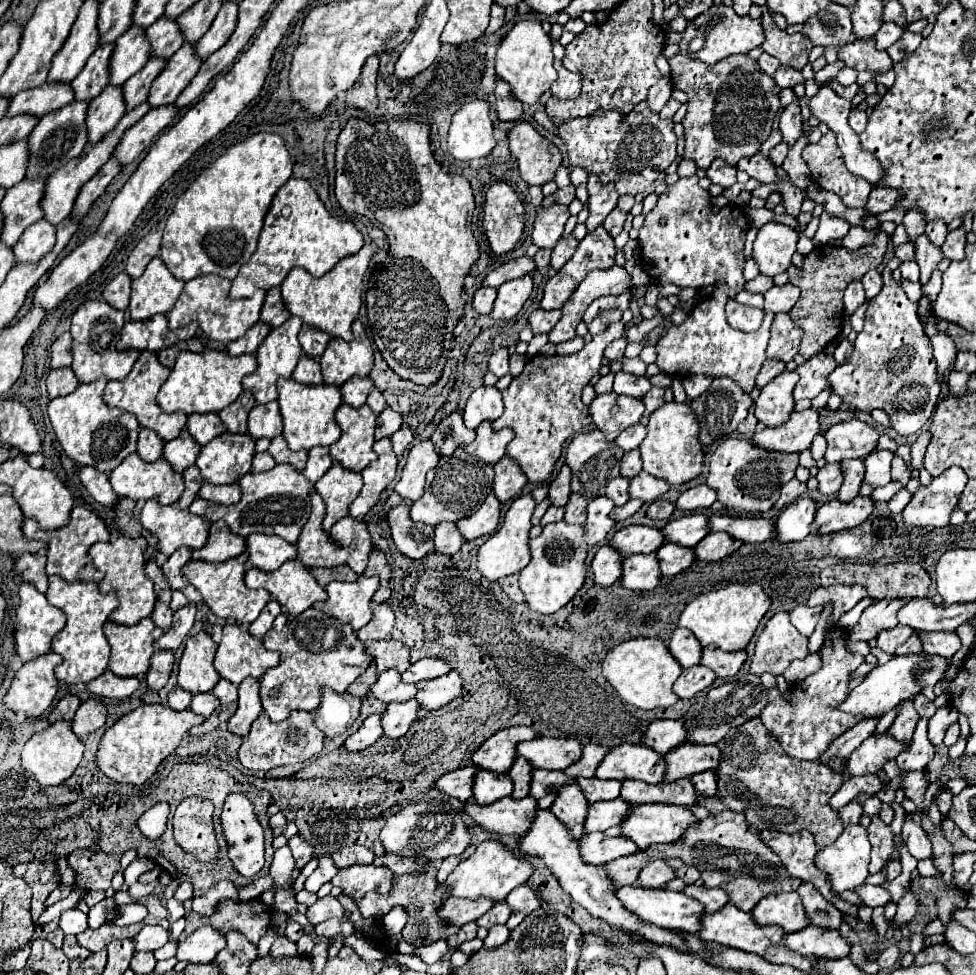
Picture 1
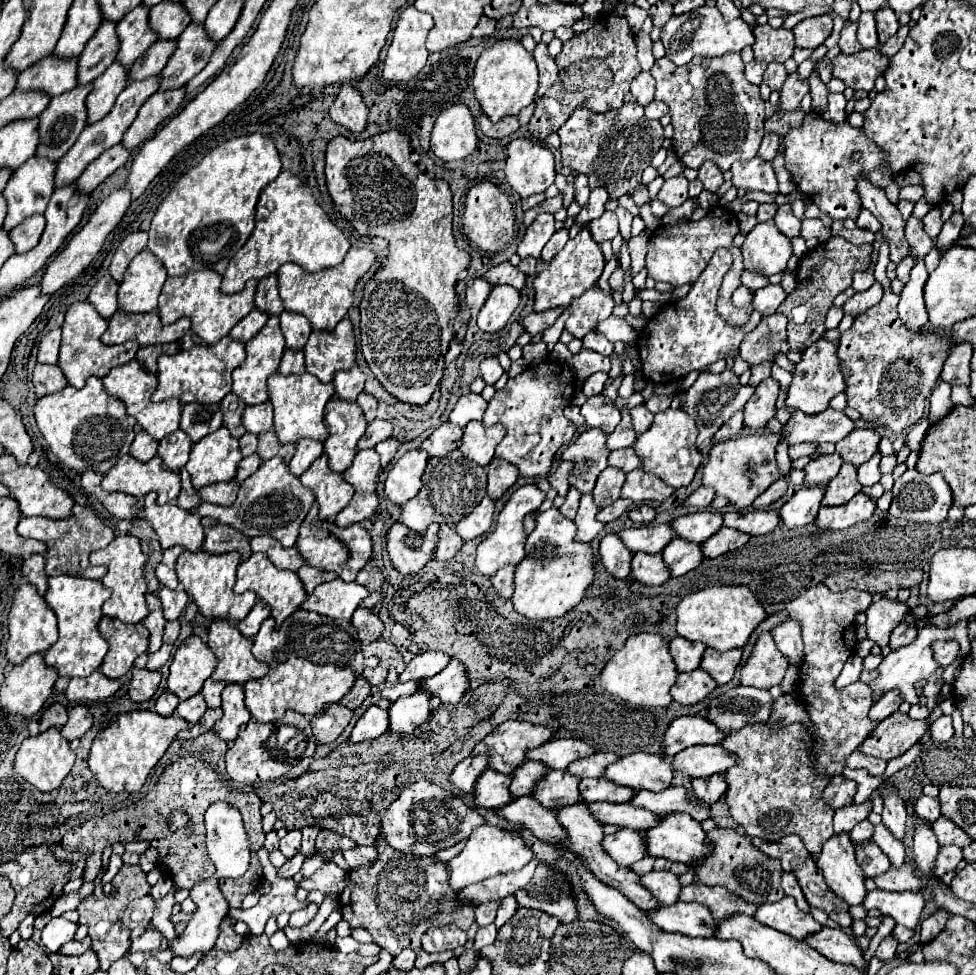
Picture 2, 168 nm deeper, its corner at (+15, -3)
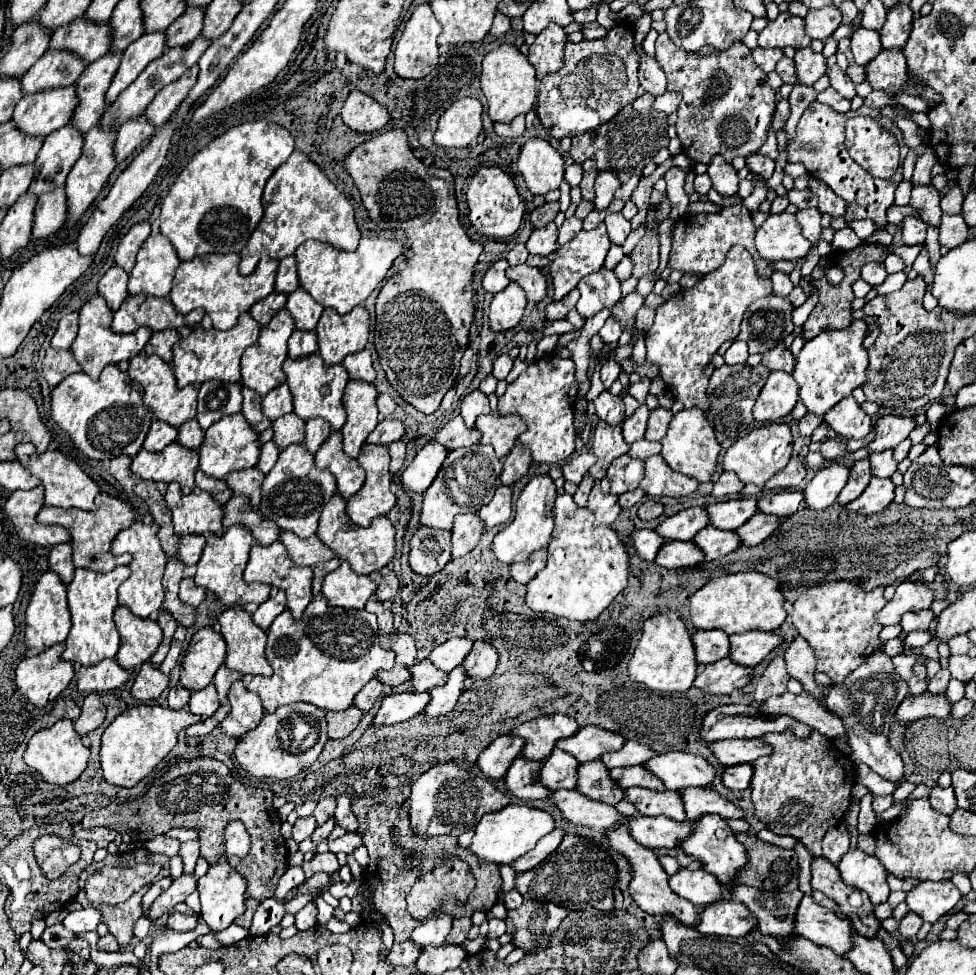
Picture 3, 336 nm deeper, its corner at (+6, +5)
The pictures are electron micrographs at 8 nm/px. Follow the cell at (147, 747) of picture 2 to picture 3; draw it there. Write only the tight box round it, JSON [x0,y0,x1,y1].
[101,685,201,787]

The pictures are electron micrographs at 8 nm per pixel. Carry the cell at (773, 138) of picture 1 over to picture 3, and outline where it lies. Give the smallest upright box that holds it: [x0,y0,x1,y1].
[817,87,851,113]

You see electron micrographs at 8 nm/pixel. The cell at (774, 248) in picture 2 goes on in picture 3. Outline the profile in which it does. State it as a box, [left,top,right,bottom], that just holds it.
[755,211,811,261]

